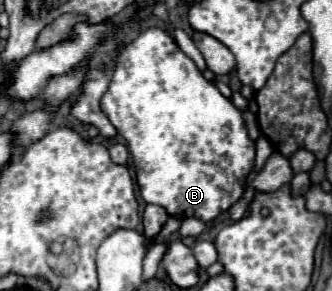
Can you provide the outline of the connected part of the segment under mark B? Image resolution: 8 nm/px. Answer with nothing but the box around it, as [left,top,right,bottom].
[101,28,255,222]

